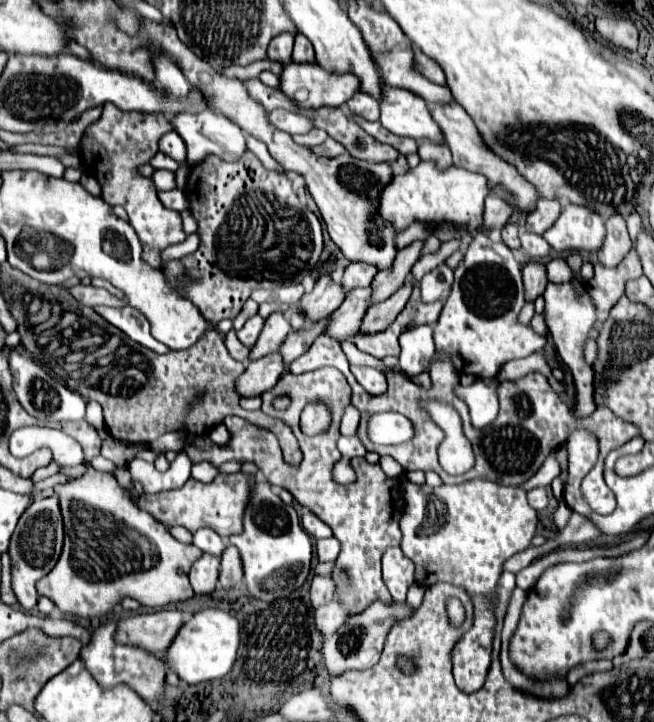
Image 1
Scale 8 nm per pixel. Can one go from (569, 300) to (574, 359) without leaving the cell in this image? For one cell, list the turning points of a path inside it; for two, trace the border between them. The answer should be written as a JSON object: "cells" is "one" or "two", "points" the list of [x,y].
{"cells":"one","points":[[571,330]]}

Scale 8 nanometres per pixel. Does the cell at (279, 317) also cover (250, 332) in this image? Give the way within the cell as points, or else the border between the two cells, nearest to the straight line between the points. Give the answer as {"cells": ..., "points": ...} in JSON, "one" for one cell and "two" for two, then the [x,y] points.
{"cells":"two","points":[[251,349],[253,349],[253,346],[257,343],[257,340],[259,339],[261,332],[263,331],[265,319]]}

